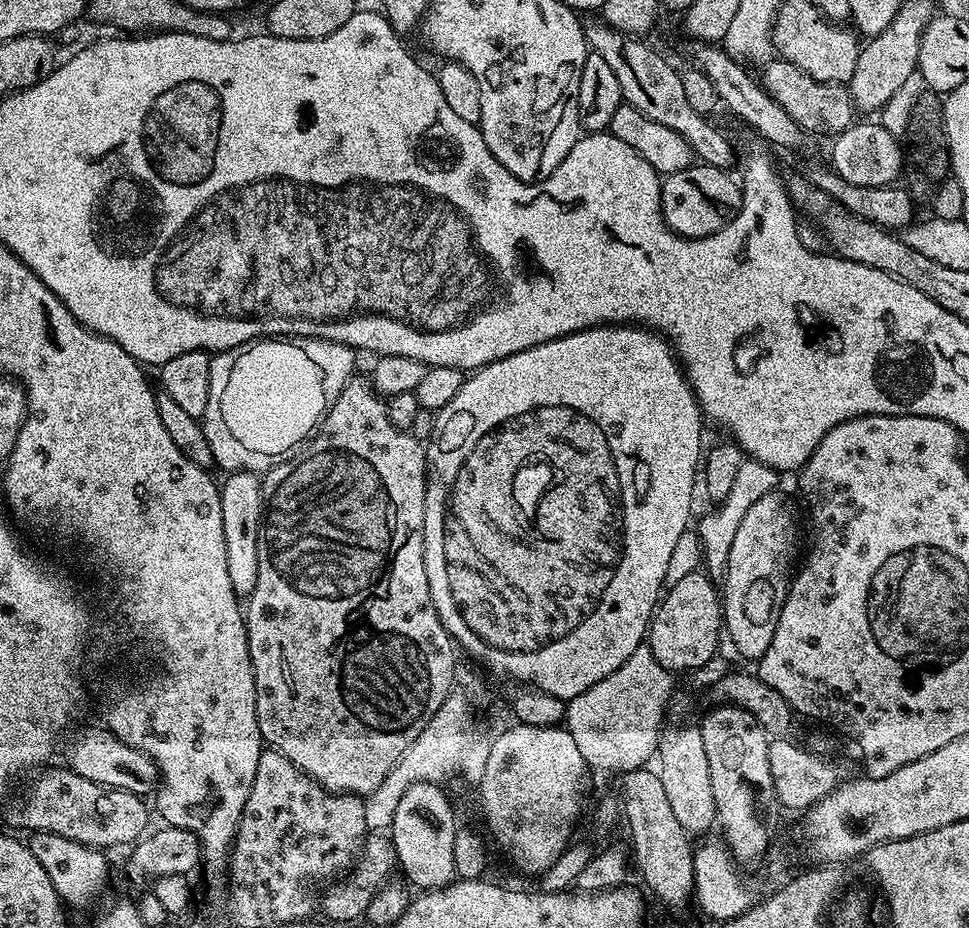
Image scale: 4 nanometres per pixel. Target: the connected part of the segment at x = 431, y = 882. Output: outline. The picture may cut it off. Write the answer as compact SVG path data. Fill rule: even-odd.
M433 781L410 786L394 810L394 822L390 829L399 871L404 872L403 877L421 891L444 888L457 877L452 853L458 823L441 788Z

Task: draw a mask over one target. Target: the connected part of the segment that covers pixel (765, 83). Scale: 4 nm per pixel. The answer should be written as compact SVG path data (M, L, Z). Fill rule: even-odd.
M773 58L769 64L763 65L759 73L759 83L768 91L768 96L798 122L800 128L805 128L812 135L821 138L835 138L851 128L857 119L858 113L852 105L852 96L848 92L847 84L835 84L834 82L818 82L818 78L810 78L806 70L798 70L794 62L786 62L779 58Z

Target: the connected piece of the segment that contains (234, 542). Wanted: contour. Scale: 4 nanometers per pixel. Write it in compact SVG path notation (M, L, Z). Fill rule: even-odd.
M233 472L223 477L219 485L222 502L222 530L226 534L226 570L230 573L230 586L234 586L237 597L247 598L258 586L258 538L264 515L262 502L262 480L255 472Z

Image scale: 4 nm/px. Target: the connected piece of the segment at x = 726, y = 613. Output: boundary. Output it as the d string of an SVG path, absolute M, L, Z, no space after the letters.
M779 491L771 492L758 498L758 502L750 506L749 512L743 516L742 523L738 526L738 534L734 534L734 546L730 546L728 567L722 577L723 631L727 639L728 636L732 639L733 646L752 662L759 661L760 657L766 654L774 638L774 630L778 626L780 611L788 597L788 585L792 583L794 565L797 563L796 516L780 495Z

